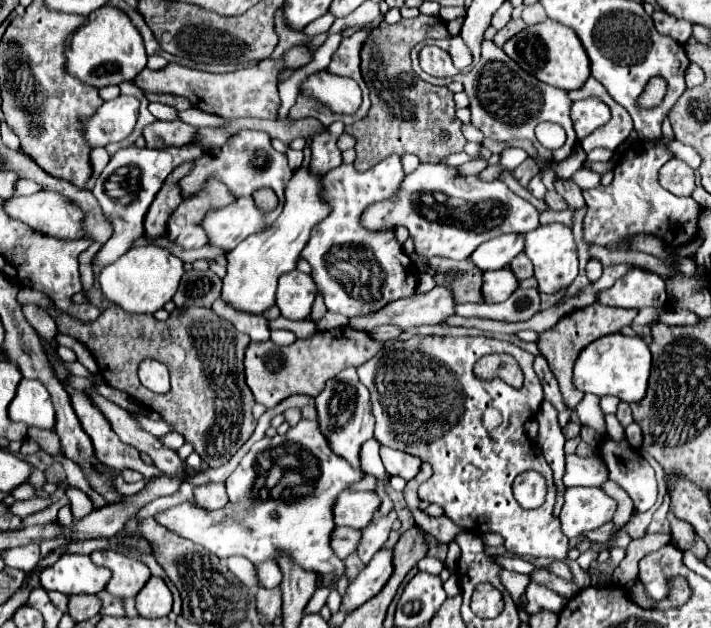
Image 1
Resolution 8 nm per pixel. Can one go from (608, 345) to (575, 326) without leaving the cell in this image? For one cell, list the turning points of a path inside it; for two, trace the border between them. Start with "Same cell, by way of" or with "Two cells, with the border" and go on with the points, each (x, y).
Two cells, with the border (584, 393), (572, 381), (574, 361), (583, 351), (583, 348), (597, 340), (597, 338), (621, 331)

